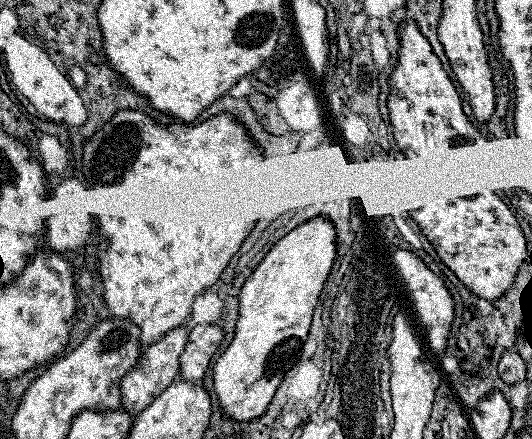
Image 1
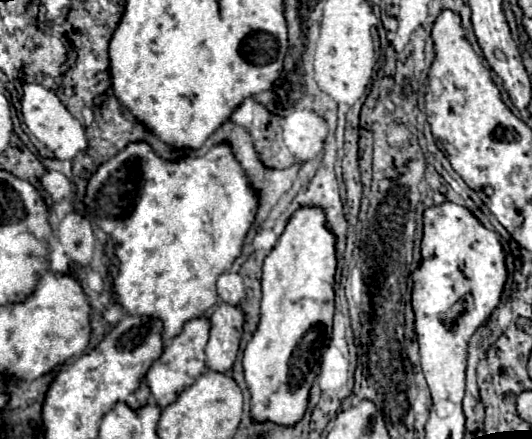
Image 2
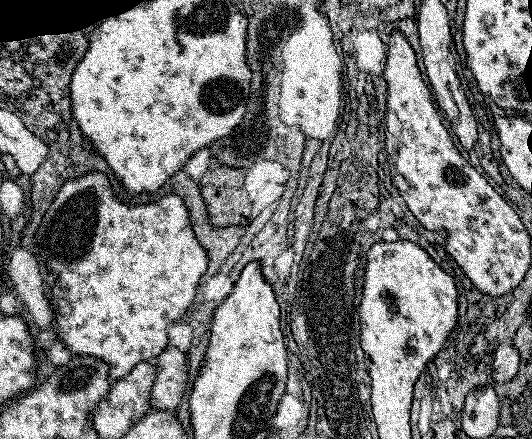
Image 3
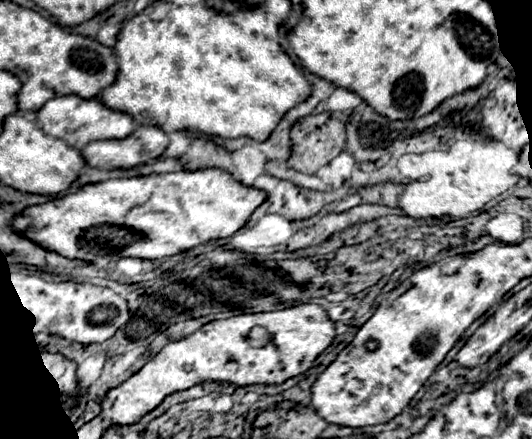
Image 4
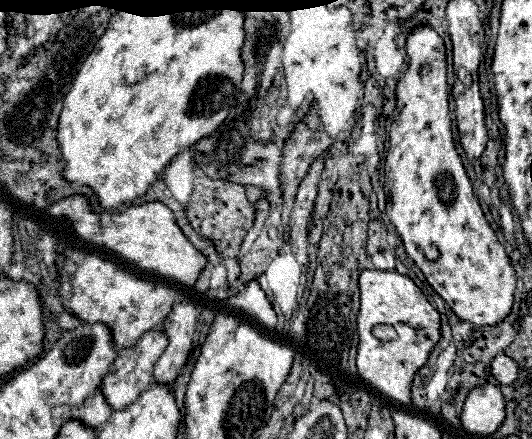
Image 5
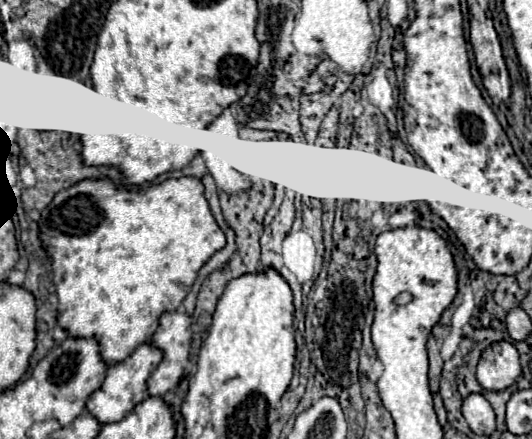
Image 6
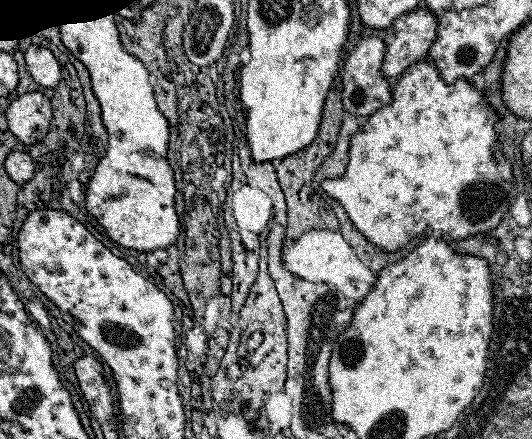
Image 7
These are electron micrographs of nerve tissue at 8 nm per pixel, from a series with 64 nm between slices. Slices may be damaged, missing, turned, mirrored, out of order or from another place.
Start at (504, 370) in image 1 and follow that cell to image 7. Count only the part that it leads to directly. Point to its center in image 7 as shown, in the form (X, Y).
(19, 166)

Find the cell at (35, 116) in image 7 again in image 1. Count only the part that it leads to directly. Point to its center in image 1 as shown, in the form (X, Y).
(490, 421)

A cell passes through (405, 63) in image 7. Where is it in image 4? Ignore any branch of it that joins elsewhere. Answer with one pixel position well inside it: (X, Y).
(80, 123)

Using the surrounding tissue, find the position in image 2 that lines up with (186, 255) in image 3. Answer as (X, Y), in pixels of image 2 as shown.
(231, 203)

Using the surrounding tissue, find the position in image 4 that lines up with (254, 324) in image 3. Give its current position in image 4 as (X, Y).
(211, 214)

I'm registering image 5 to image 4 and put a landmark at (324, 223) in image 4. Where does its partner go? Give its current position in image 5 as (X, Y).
(298, 226)

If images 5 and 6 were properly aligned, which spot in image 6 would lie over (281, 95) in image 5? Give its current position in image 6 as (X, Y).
(298, 65)

